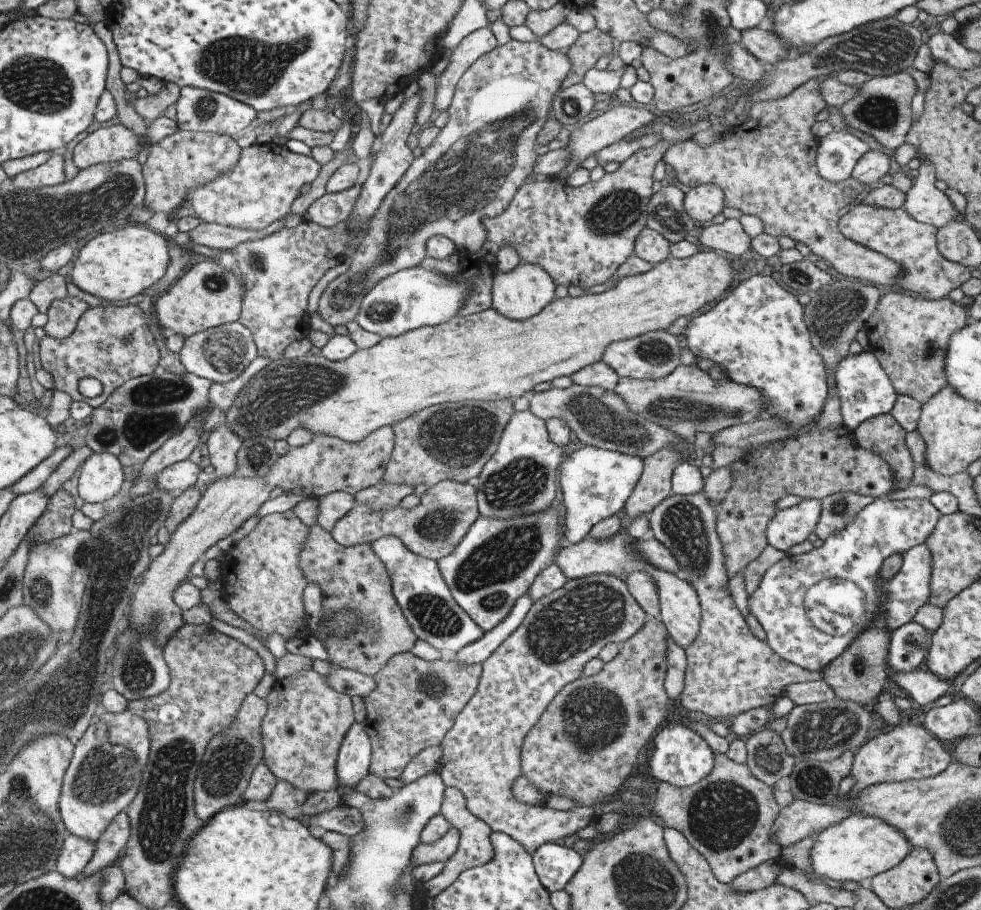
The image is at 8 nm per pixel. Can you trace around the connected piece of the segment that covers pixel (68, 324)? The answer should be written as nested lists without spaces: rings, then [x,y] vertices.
[[[75,297],[57,299],[46,311],[46,323],[42,326],[44,334],[53,340],[67,338],[76,327],[87,305]]]

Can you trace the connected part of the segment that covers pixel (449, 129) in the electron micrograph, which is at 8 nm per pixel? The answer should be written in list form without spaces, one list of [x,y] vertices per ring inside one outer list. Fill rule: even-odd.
[[[510,39],[505,44],[497,46],[480,56],[463,72],[461,78],[455,84],[455,88],[452,94],[452,99],[446,113],[448,114],[448,121],[445,126],[440,129],[436,139],[426,148],[423,149],[421,156],[413,158],[411,164],[407,167],[407,170],[401,175],[401,178],[396,182],[395,186],[389,189],[389,192],[383,197],[383,200],[379,203],[379,206],[374,212],[374,216],[371,220],[371,224],[368,233],[359,243],[356,248],[355,254],[350,258],[351,264],[349,269],[336,278],[331,278],[323,293],[318,299],[318,305],[316,314],[319,315],[327,324],[332,327],[337,324],[346,325],[348,322],[354,320],[359,305],[365,293],[384,276],[393,274],[401,269],[408,269],[416,267],[421,260],[426,256],[424,242],[433,235],[441,235],[454,242],[455,248],[463,248],[465,251],[477,252],[481,248],[482,242],[485,238],[485,219],[493,218],[501,212],[507,206],[507,203],[513,198],[513,192],[517,190],[517,186],[513,186],[511,182],[515,184],[523,184],[523,180],[530,180],[533,178],[532,168],[534,165],[533,142],[536,141],[536,136],[547,118],[552,97],[559,90],[561,81],[568,75],[570,62],[566,57],[565,51],[552,51],[549,48],[545,48],[539,42],[531,43],[519,43],[518,40]]]

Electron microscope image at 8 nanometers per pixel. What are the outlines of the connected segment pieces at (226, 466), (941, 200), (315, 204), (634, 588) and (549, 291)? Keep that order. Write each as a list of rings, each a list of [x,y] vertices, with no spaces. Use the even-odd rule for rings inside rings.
[[[226,425],[219,426],[207,438],[209,462],[218,479],[235,474],[236,452],[240,444],[241,437],[234,435]]]
[[[919,157],[917,176],[905,193],[903,208],[917,222],[933,225],[940,229],[948,222],[962,219],[962,214],[953,208],[949,198],[933,185],[932,164]]]
[[[362,181],[336,193],[323,193],[316,198],[301,214],[303,220],[329,228],[338,222],[345,221],[357,200]]]
[[[635,571],[624,581],[633,600],[643,609],[643,612],[653,619],[659,616],[659,601],[657,589],[653,581],[644,572]]]
[[[521,263],[508,273],[494,272],[491,291],[491,308],[505,318],[525,320],[541,312],[553,300],[555,285],[551,277],[539,266]]]

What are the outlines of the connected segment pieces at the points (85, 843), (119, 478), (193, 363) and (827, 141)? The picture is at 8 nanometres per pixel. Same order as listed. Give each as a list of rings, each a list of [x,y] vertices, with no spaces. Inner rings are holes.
[[[67,832],[57,855],[56,870],[64,877],[71,878],[82,872],[91,855],[94,853],[96,843],[83,837]]]
[[[93,453],[79,467],[77,492],[84,503],[101,503],[123,488],[123,467],[109,453]]]
[[[238,320],[188,336],[178,354],[180,363],[187,373],[203,377],[212,383],[233,380],[247,364],[258,358],[250,330]]]
[[[841,129],[831,131],[819,138],[816,150],[816,169],[818,175],[826,181],[848,182],[857,160],[869,146],[849,132]]]

